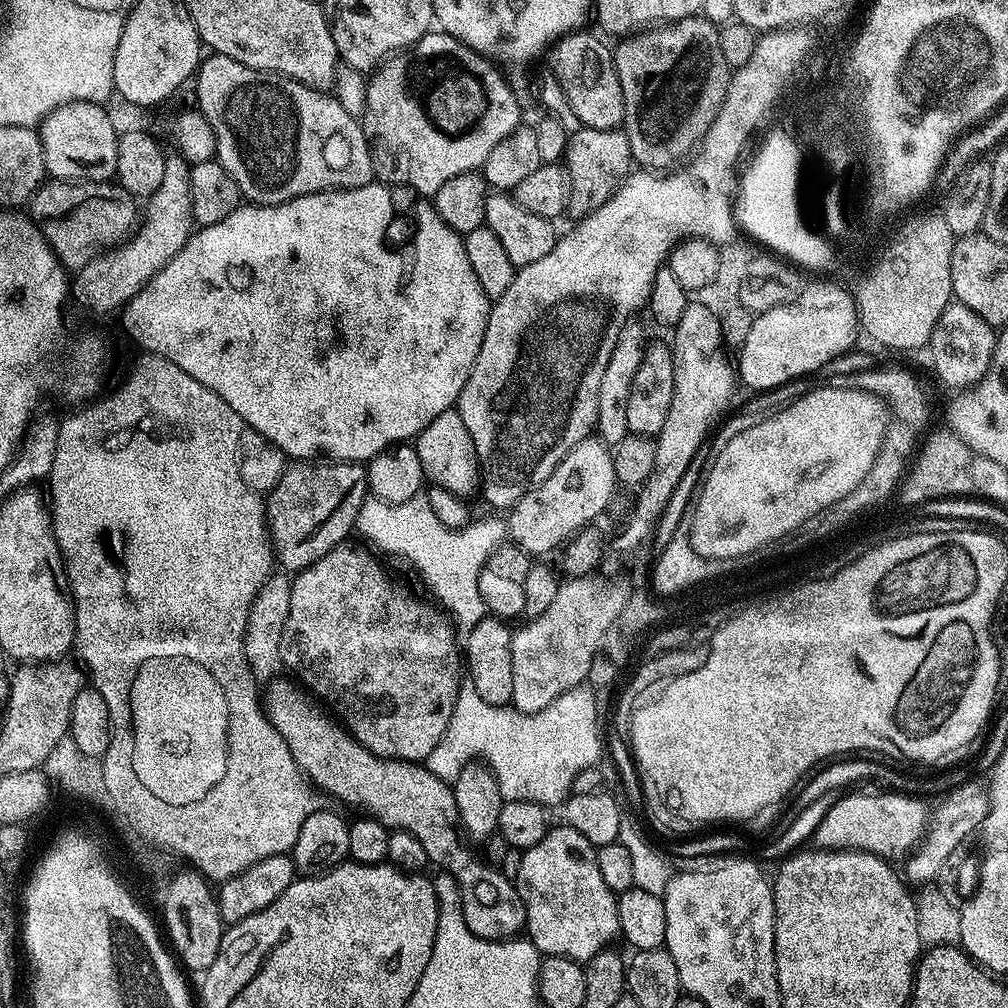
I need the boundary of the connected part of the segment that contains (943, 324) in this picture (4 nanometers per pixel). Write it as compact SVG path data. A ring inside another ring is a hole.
M959 302L949 303L939 316L928 343L932 366L941 382L963 392L977 387L992 367L997 333L984 318L979 318L968 306Z

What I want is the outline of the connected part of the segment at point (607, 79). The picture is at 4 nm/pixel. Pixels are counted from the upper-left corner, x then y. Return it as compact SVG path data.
M577 30L556 40L550 48L550 53L552 52L551 75L562 86L562 90L570 102L571 109L574 110L574 114L578 114L578 118L583 127L597 128L598 130L619 128L624 122L622 82L618 82L613 49L611 47L608 49L607 46L599 40L601 37L599 35L596 36L591 36L588 30Z

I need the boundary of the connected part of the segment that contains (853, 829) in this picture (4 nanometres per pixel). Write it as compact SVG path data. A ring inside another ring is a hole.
M893 790L880 793L881 796L872 792L860 792L857 796L841 795L818 825L815 847L820 850L872 852L889 862L903 861L924 840L930 825L930 808L911 794Z

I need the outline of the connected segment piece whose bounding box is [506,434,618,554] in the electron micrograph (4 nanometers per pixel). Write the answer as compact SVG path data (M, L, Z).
M596 434L587 436L585 440L573 446L562 458L562 462L558 462L555 470L537 488L531 488L507 513L506 523L511 543L517 544L522 551L529 554L552 552L557 547L556 552L561 546L566 545L576 533L593 522L599 521L598 518L607 510L612 495L618 492L612 454L613 449Z

